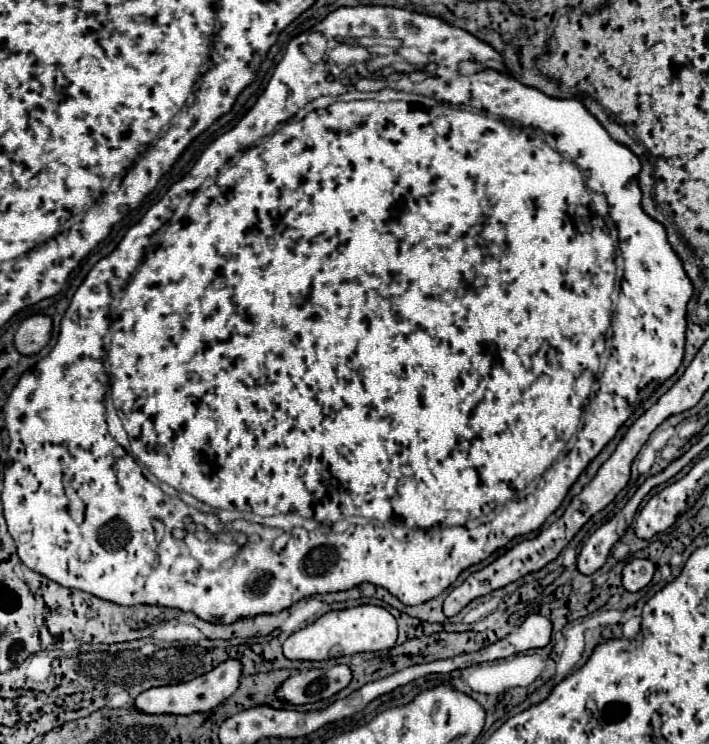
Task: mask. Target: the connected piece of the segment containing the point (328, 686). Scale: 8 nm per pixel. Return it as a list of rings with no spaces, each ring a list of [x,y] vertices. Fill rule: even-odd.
[[[335,665],[329,669],[311,669],[285,679],[275,695],[287,705],[307,705],[333,697],[345,689],[351,681],[351,669],[347,665]]]

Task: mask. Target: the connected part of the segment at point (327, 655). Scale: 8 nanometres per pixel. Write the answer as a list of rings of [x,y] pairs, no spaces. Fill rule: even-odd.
[[[361,605],[345,611],[329,611],[309,627],[293,633],[283,643],[283,655],[291,661],[325,661],[355,653],[375,653],[391,649],[397,641],[395,617],[377,605]]]

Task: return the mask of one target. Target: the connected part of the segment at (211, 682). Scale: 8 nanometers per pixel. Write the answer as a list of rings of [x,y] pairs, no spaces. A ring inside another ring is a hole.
[[[231,659],[231,661],[217,665],[213,671],[209,671],[209,675],[201,675],[189,683],[179,683],[179,685],[169,685],[169,687],[153,687],[149,691],[143,691],[141,695],[137,695],[133,705],[137,711],[149,713],[149,715],[191,715],[191,713],[211,711],[237,691],[239,677],[241,677],[241,663]]]

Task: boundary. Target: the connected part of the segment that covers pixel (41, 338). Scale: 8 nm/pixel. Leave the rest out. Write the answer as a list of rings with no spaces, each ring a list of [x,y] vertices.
[[[31,315],[21,323],[14,337],[14,347],[23,355],[39,353],[51,339],[53,322],[47,315]]]

